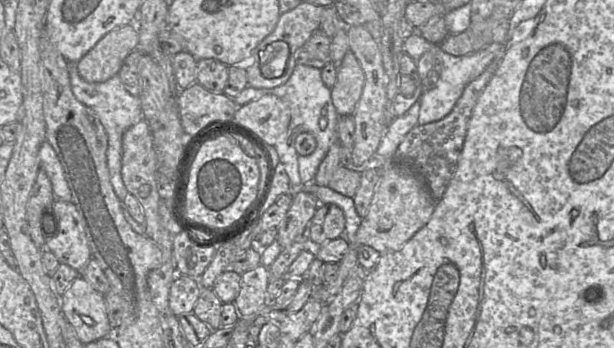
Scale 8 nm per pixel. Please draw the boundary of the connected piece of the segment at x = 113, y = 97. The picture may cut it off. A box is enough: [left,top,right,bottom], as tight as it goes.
[69,63,143,201]

